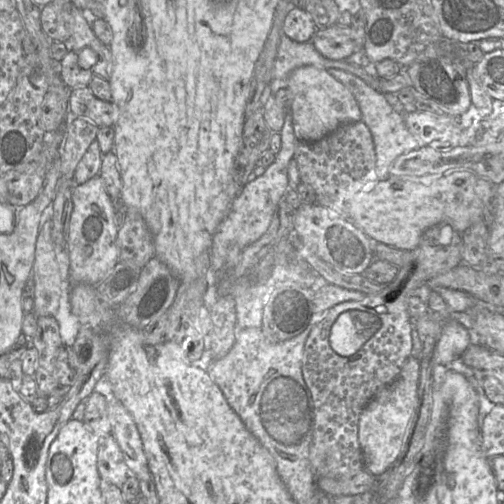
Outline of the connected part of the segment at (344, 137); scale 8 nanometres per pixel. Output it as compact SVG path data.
M364 122L341 125L314 143L298 142L294 159L302 183L310 186L318 199L348 203L354 195L376 180L376 154L372 134Z

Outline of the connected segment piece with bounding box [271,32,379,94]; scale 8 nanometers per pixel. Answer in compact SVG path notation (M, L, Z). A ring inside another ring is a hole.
M283 32L273 68L271 92L279 86L286 86L291 72L302 66L314 66L320 69L339 69L362 79L366 84L379 91L379 77L368 74L364 68L349 64L347 61L330 60L323 57L312 42L298 43L288 38Z

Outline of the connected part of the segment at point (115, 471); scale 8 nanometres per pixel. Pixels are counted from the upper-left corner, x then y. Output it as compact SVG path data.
M112 435L99 437L97 469L102 480L120 488L130 471L124 461L123 453Z

